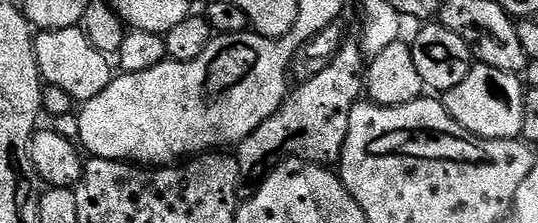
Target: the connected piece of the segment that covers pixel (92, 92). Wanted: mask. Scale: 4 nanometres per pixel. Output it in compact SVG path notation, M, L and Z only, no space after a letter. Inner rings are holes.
M84 28L46 29L38 32L33 42L33 50L42 82L67 91L67 95L71 95L74 102L84 103L95 99L99 91L103 91L113 82L115 69L110 58L93 46L91 39L87 39Z

